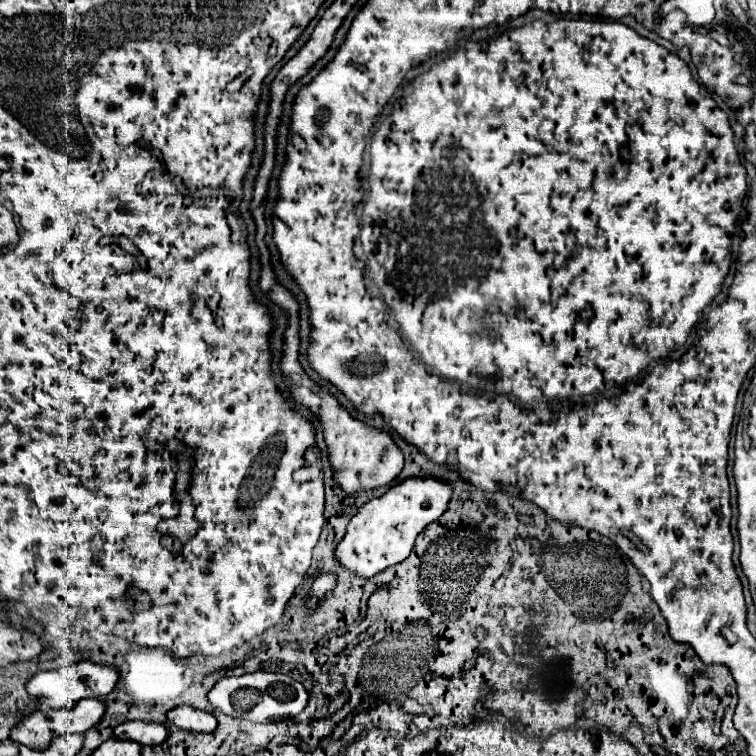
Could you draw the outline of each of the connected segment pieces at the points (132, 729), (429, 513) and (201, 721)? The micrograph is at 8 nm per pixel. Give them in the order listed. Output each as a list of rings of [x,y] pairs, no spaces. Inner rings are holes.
[[[122,722],[114,728],[112,738],[116,740],[130,740],[130,742],[138,742],[140,746],[146,744],[160,744],[164,742],[168,736],[168,730],[162,724],[154,724],[154,722]]]
[[[414,476],[392,486],[384,496],[372,498],[356,512],[356,516],[348,524],[346,536],[334,550],[334,560],[348,572],[362,578],[372,578],[384,572],[386,568],[400,564],[414,550],[418,534],[430,522],[442,516],[442,512],[448,506],[450,494],[452,494],[450,486],[430,476],[428,478]]]
[[[178,706],[174,710],[170,710],[166,714],[168,722],[174,724],[180,730],[188,730],[188,732],[204,732],[210,734],[212,730],[216,730],[216,718],[208,712],[196,710],[192,706]]]

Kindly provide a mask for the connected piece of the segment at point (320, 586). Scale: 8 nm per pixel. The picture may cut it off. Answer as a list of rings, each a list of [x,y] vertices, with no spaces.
[[[320,574],[312,586],[310,598],[308,598],[308,606],[314,608],[330,590],[334,588],[334,576],[332,574]]]

